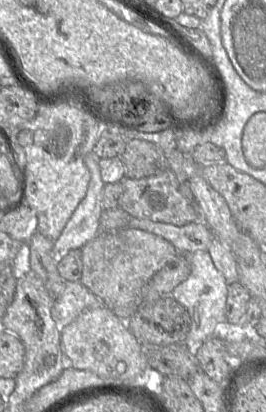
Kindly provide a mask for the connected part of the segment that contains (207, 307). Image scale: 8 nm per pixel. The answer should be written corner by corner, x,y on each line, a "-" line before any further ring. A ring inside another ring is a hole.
208,250
186,254
190,263
190,275
171,292
187,310
191,318
190,330
184,344
196,348
216,335
226,325
226,299
228,283
223,274
215,267

